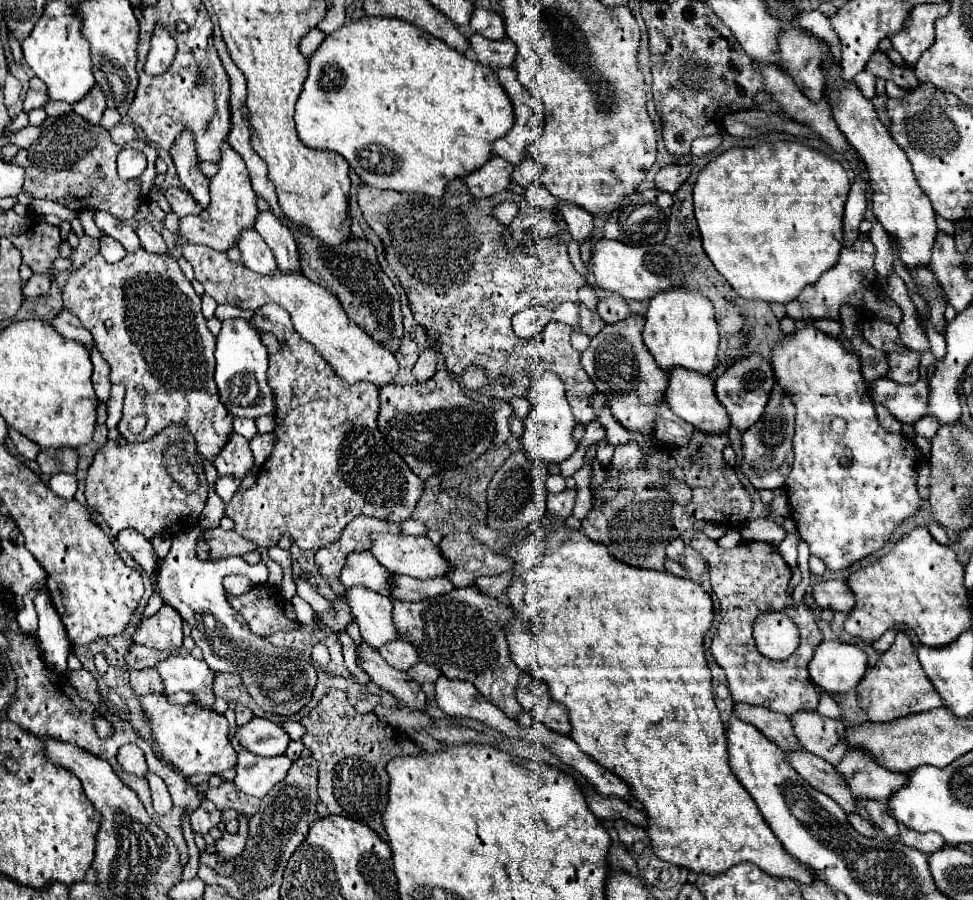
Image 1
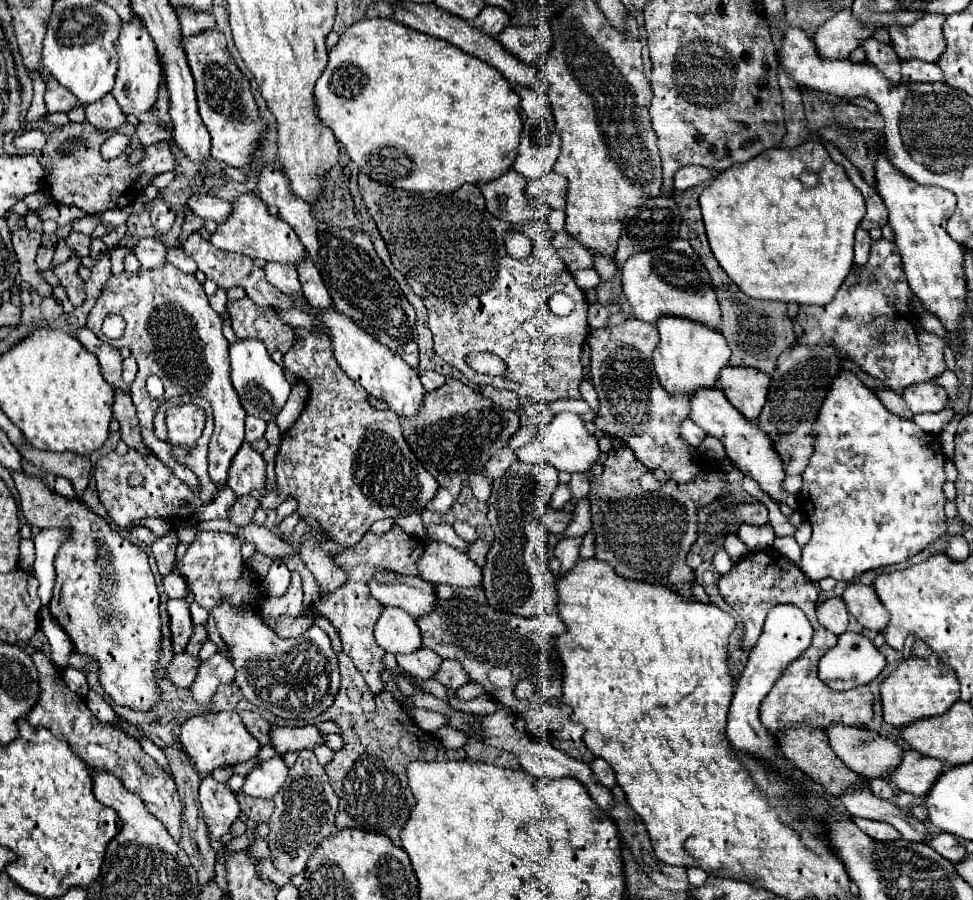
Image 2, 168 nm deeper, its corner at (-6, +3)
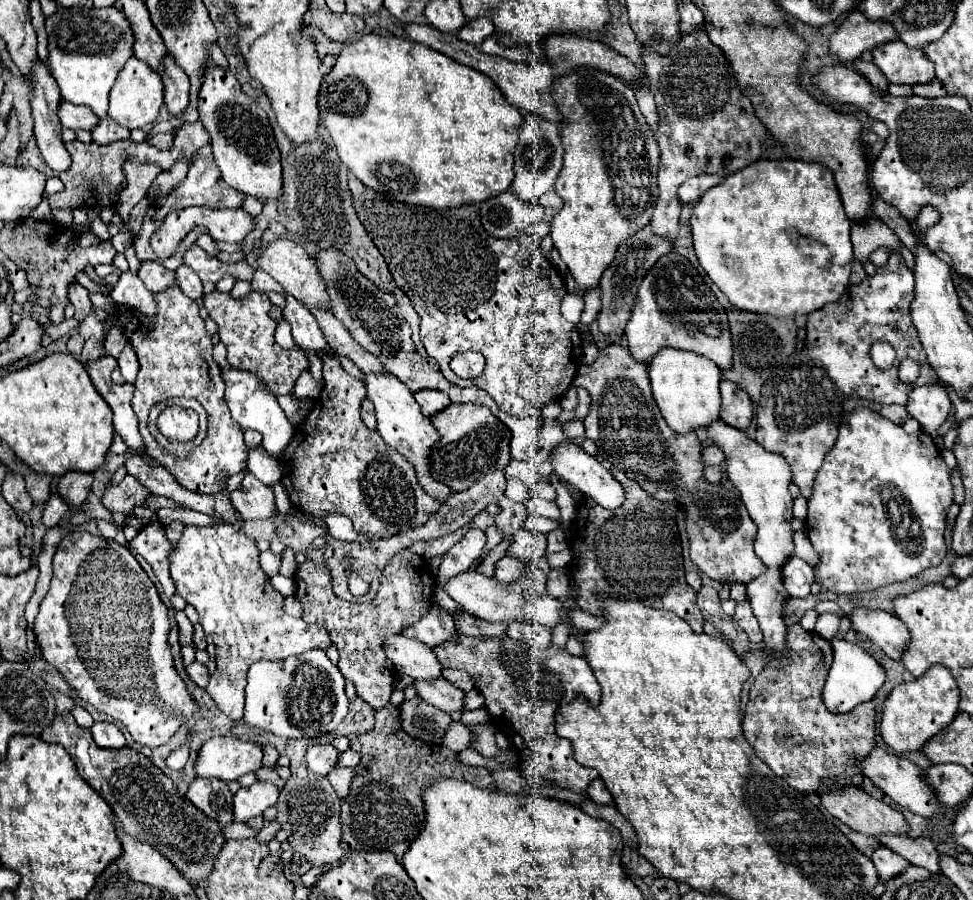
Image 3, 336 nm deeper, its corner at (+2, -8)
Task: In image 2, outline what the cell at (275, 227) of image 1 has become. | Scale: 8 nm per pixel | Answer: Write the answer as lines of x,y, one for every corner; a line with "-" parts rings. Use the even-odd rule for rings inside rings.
306,257
306,259
302,261
302,265
298,267
298,275
300,275
300,283
302,283
304,297
308,299
308,303
310,303
316,311
334,309
332,297
330,297
326,285
322,283
322,277
320,277
318,269
314,267
314,263
312,263
308,257

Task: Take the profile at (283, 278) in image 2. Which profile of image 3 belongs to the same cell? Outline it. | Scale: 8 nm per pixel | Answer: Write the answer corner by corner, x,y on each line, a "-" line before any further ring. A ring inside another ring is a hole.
286,294
284,296
284,308
282,308
284,320
290,324
292,328
292,336
294,340
302,346
302,348
310,348
310,350
328,350
332,352
332,348
326,344
326,340
322,338
322,332
318,328
316,318
312,316
312,312
298,302
294,296

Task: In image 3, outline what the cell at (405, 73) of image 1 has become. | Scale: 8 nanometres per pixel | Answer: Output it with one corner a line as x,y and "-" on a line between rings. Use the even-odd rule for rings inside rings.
366,34
346,44
322,82
318,108
348,170
364,186
388,194
398,202
428,208
458,208
506,192
514,178
512,156
522,132
520,110
506,102
486,74
408,38

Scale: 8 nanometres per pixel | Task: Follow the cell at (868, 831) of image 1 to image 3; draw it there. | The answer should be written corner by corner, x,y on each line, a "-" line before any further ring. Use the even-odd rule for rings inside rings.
886,846
874,848
870,860
872,860
872,864
876,866
876,870
878,870
878,874
882,876
884,882
890,880
890,878
894,878
894,874
900,874
900,872
908,866
908,862
906,862
902,856
894,854
894,852
892,852
890,848
886,848

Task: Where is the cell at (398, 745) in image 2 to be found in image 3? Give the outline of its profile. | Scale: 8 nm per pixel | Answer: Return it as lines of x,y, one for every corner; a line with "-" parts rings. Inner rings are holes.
386,704
384,708
376,710
376,726
366,734
350,734
346,736
350,740
350,748
360,754
360,762
354,768
356,776
350,784
350,798
342,798
342,810
340,810
340,824
342,824
342,848
344,844
350,850
388,850
396,856
396,860
402,860
402,854
410,846
410,842
418,836
418,830
422,830
424,822
424,806
422,806
422,788
432,782
432,778
454,778
454,780
468,780
474,784
482,784
484,788
496,790
496,786
490,780
490,774
486,774
486,768
474,768
458,762
458,756
442,746
428,744
416,738
410,738
402,726
400,726
400,710
398,706

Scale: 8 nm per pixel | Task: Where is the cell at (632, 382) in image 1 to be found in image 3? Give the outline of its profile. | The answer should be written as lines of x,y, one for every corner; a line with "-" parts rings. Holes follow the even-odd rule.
608,344
600,350
594,364
582,364
578,368
578,374
572,382
576,388
586,388
592,404
590,412
584,418
586,426
586,438
592,438
598,446
598,454
614,468
622,470
630,480
636,480
648,494
652,494
656,500
662,502
678,502
686,508
686,528
690,538
690,558
692,562
704,572
706,576
718,580
718,582
742,582
748,584
756,576
766,572
766,564
754,554
752,540
756,534
756,524
748,516
746,506
740,502
734,502
734,496
724,490
720,484
708,484
702,478
704,464
700,462
700,446
698,436
694,430
686,434
678,434
670,430
670,426
664,422
650,390
648,380
648,366
644,362
636,362
636,358
630,354
628,346
620,344

